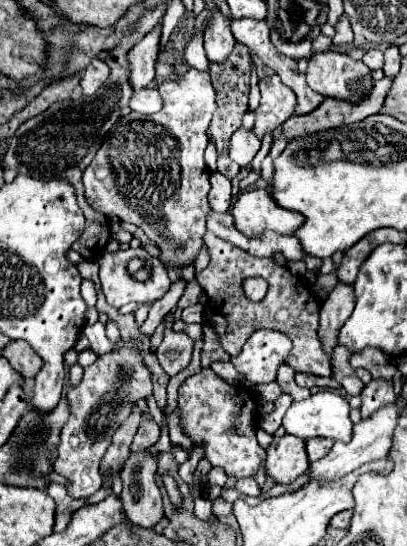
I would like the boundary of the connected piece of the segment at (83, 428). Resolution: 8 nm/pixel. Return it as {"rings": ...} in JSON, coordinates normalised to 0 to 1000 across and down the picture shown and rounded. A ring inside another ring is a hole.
{"rings":[[[295,619],[275,645],[241,652],[231,667],[206,674],[206,692],[197,707],[167,714],[167,733],[177,744],[172,769],[152,784],[143,839],[133,846],[133,864],[167,875],[177,886],[162,890],[172,908],[216,912],[251,890],[246,842],[270,817],[280,788],[305,773],[324,747],[373,725],[373,685],[349,659],[349,645],[329,623]]]}

